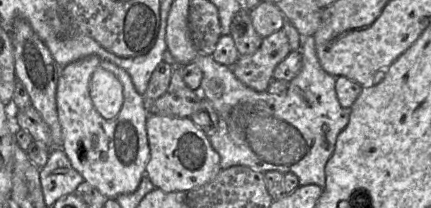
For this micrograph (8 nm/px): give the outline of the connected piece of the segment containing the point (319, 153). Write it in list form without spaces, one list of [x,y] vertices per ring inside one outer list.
[[[301,36],[301,53],[302,53],[302,68],[298,75],[289,82],[289,87],[285,95],[276,95],[269,92],[255,91],[242,82],[240,82],[234,75],[231,67],[217,63],[212,56],[198,54],[193,61],[196,63],[202,71],[201,85],[199,86],[199,92],[201,93],[201,99],[206,99],[210,102],[215,112],[218,115],[218,127],[213,134],[207,134],[210,139],[210,143],[213,149],[219,154],[221,169],[230,168],[232,166],[246,166],[254,171],[265,173],[267,171],[279,171],[282,174],[291,172],[298,177],[299,186],[306,185],[318,185],[320,188],[325,187],[325,165],[331,157],[334,149],[337,137],[339,133],[346,127],[349,122],[350,109],[343,108],[336,95],[336,77],[327,73],[321,66],[316,53],[315,40],[313,36]]]

